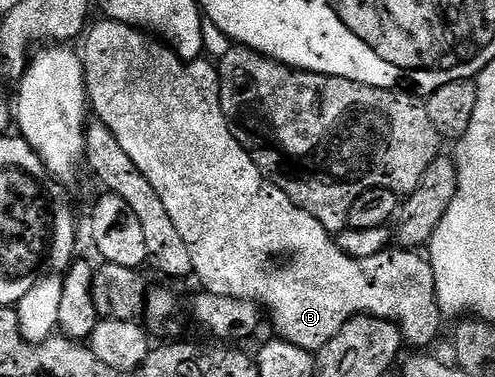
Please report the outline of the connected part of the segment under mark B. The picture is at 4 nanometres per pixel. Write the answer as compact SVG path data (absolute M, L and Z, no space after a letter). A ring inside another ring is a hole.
M102 18L100 22L97 24L94 22L84 32L83 44L85 43L85 48L80 48L79 51L85 65L85 93L88 106L91 108L92 114L93 111L97 114L94 116L99 122L107 125L107 129L111 129L111 133L115 133L115 141L119 141L119 145L123 145L123 153L127 153L127 157L131 157L131 161L135 161L135 169L139 169L139 173L143 173L143 177L147 177L151 189L155 189L155 193L159 193L159 201L163 201L163 206L167 208L167 214L171 216L171 221L175 221L175 229L179 229L179 237L183 237L183 242L187 245L187 253L191 253L193 275L205 286L202 288L208 294L250 299L252 303L256 303L261 308L267 316L268 322L269 319L273 322L272 334L276 338L287 341L291 345L299 345L299 349L307 349L314 353L325 347L327 341L331 341L331 337L335 337L335 333L339 333L339 329L343 329L345 322L354 319L357 315L374 315L376 319L386 319L388 323L398 324L401 328L402 340L408 346L410 343L413 346L410 348L413 349L428 348L425 347L428 343L436 341L437 334L441 331L443 316L437 304L433 270L424 254L413 249L396 249L397 251L386 249L375 253L375 257L353 259L347 253L343 253L330 231L323 229L323 225L319 225L319 221L315 221L315 217L311 217L311 213L296 207L291 201L291 197L287 197L287 193L283 193L283 189L279 189L275 184L269 182L265 174L257 168L255 161L251 161L251 157L243 149L243 145L239 145L239 141L235 141L235 137L223 117L221 98L219 97L221 82L217 76L216 66L212 62L209 64L205 63L206 61L186 61L170 51L164 43L150 37L144 31L138 31L136 27L116 23L114 19ZM276 255L289 255L289 260L282 267L276 267L269 260L275 258Z

